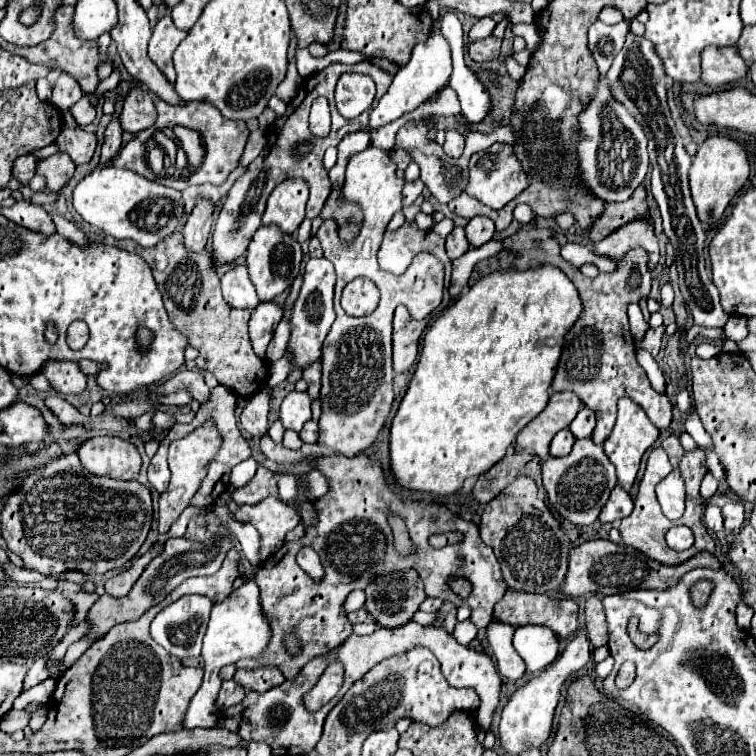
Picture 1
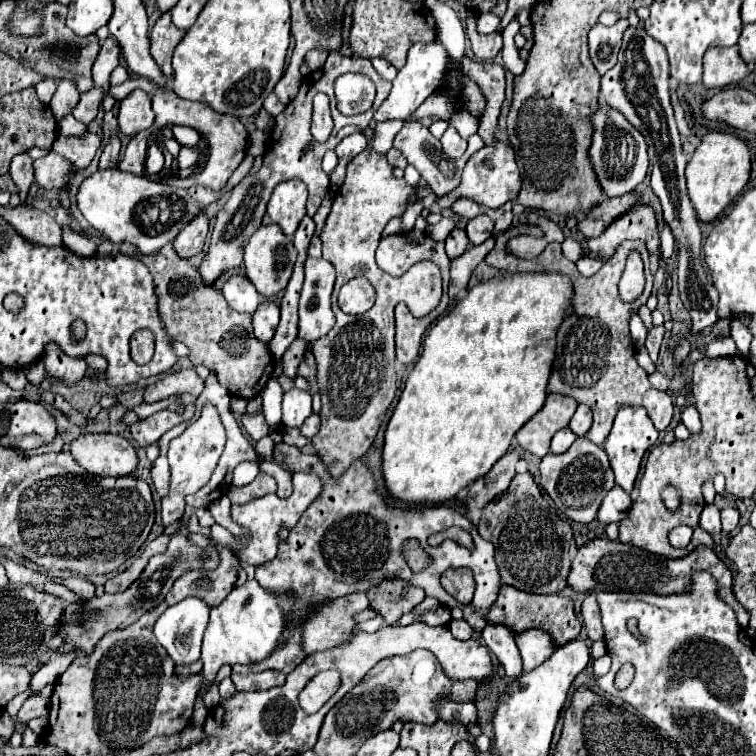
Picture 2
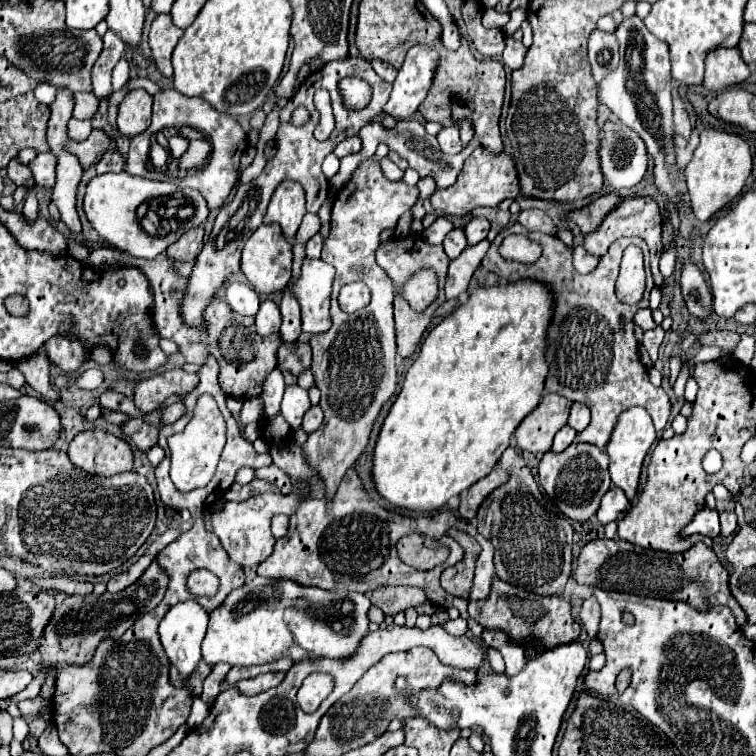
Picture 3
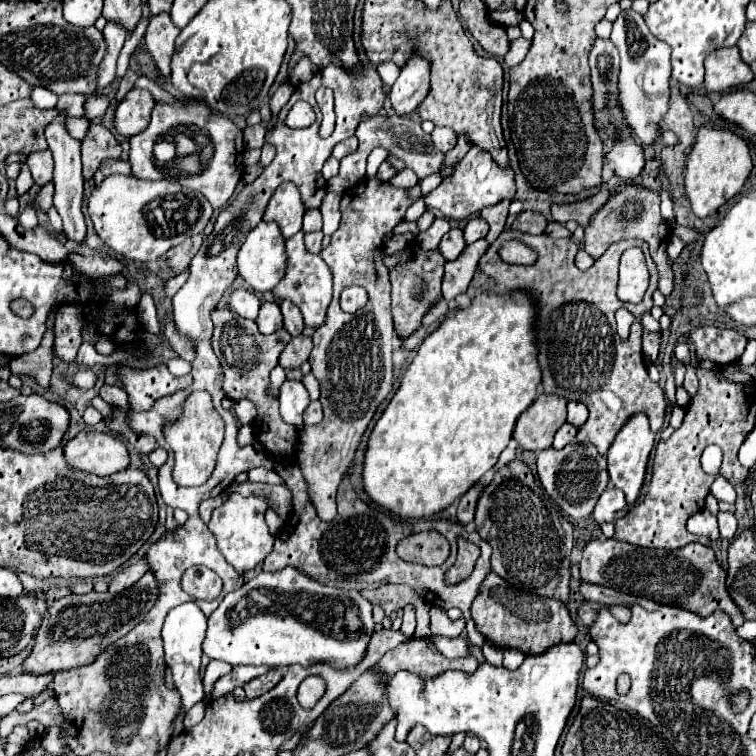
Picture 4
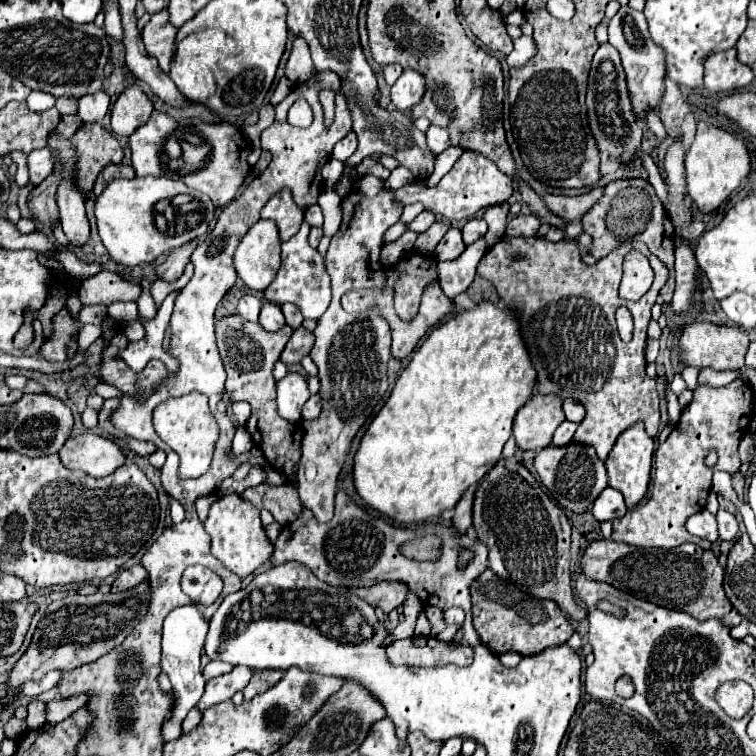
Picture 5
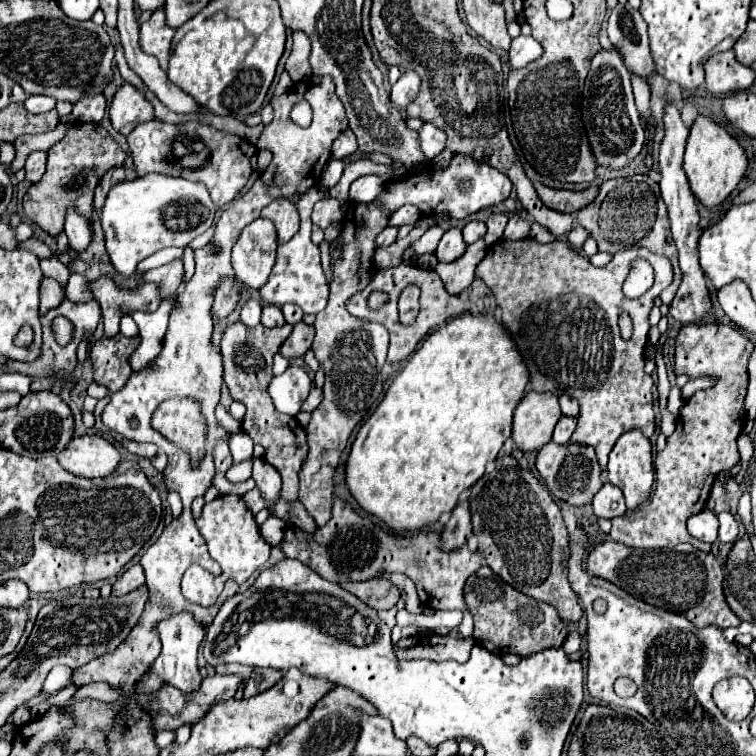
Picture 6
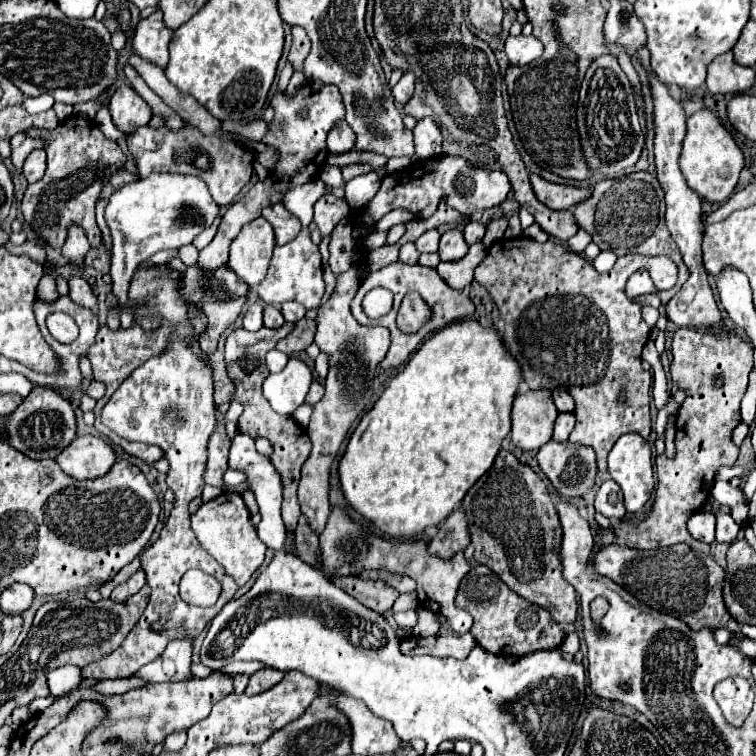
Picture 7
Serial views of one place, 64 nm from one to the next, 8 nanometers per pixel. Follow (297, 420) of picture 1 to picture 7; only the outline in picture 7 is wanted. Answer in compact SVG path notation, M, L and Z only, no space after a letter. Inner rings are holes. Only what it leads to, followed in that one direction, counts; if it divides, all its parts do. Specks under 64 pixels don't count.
M290 356L282 372L266 376L262 392L278 414L292 414L304 402L312 380L314 376L306 362L296 356Z

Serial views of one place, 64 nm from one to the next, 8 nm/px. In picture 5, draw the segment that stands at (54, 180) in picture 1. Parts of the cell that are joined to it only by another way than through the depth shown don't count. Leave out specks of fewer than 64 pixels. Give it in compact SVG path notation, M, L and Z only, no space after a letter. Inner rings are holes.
M40 148L28 154L28 172L30 182L40 184L52 172L52 152L50 148Z

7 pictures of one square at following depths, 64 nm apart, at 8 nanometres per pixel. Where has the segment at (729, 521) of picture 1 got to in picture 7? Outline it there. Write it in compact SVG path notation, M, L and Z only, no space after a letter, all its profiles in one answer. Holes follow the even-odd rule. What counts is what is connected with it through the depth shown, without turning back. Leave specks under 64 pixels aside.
M718 514L716 516L716 542L734 542L738 536L740 526L734 522L730 514Z

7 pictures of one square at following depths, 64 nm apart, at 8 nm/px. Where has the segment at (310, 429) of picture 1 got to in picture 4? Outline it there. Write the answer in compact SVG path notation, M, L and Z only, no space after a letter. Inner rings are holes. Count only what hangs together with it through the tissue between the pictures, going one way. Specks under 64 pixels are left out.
M318 400L310 402L310 404L308 404L308 408L306 408L303 413L304 424L318 424L322 418L323 410L322 406L320 406L320 402L318 402Z

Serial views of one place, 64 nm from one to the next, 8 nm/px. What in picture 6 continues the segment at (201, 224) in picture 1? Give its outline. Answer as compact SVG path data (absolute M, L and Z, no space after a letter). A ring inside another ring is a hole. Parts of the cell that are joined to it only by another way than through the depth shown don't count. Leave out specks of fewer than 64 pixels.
M174 260L166 266L160 266L160 268L154 268L154 270L148 270L144 274L140 274L140 282L138 282L138 288L148 284L148 282L154 282L160 290L160 298L166 300L166 298L172 298L172 308L178 308L178 296L176 296L176 290L182 282L182 276L184 276L184 270L182 270L182 260Z

